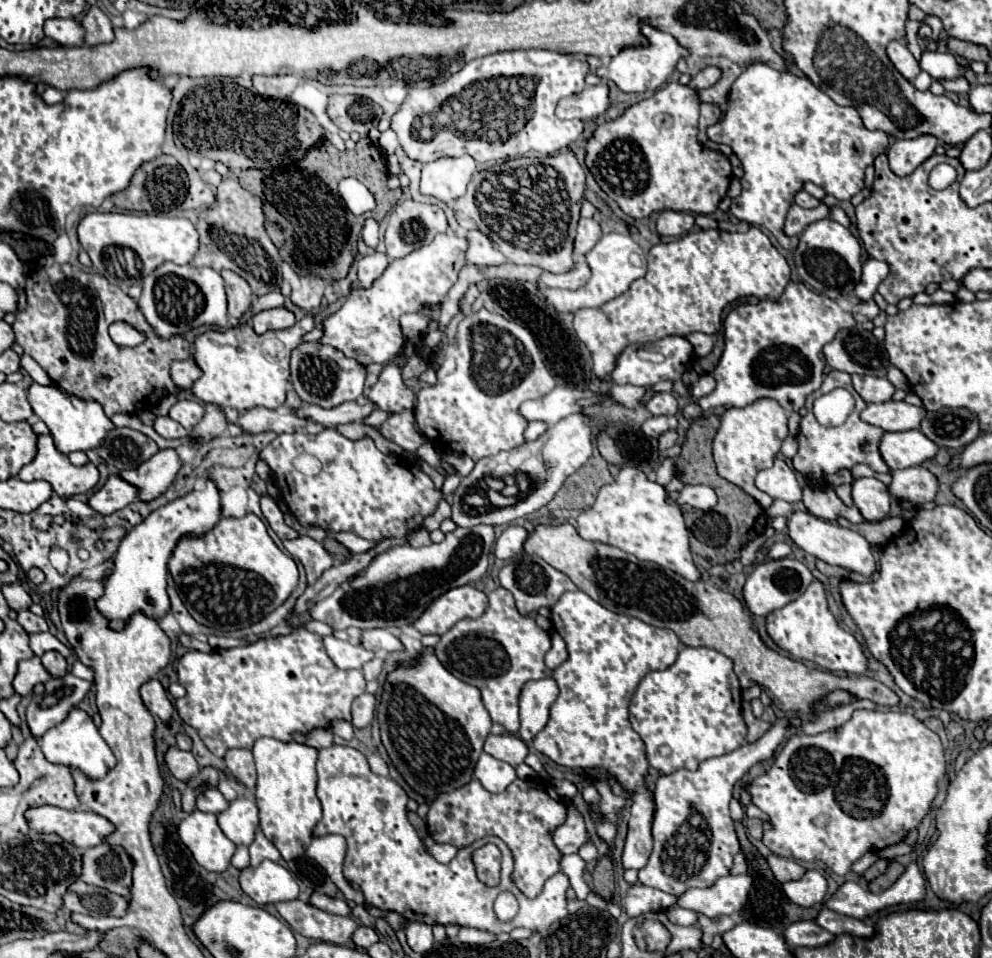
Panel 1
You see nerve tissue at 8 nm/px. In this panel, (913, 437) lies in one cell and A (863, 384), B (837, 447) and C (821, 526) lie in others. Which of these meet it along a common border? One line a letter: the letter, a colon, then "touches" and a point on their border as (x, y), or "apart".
A: apart
B: touches (880, 454)
C: apart

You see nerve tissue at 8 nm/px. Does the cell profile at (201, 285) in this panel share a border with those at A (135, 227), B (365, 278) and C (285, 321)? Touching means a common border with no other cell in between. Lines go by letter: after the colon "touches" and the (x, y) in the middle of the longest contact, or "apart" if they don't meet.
A: touches (166, 262)
B: apart
C: apart

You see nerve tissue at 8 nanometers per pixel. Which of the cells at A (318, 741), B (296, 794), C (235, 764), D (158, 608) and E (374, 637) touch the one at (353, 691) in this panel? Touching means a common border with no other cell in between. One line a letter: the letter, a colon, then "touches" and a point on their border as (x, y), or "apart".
A: touches (317, 728)
B: touches (272, 737)
C: touches (236, 747)
D: apart
E: apart

